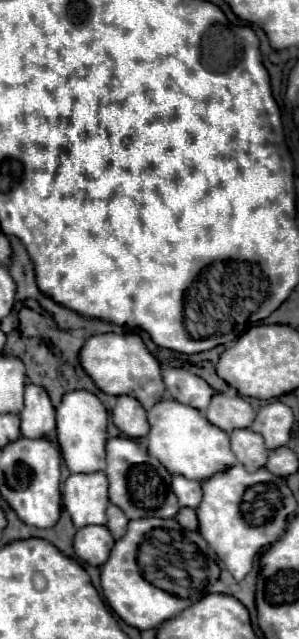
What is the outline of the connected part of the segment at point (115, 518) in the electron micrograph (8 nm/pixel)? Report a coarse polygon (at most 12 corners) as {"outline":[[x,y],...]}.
{"outline":[[108,506],[108,530],[114,540],[124,536],[128,518],[114,506]]}

